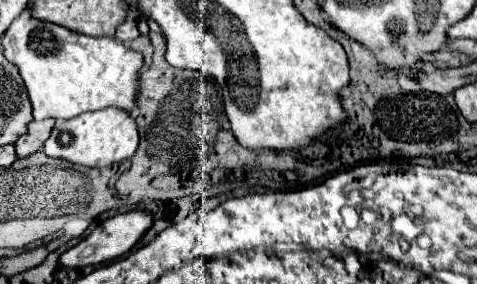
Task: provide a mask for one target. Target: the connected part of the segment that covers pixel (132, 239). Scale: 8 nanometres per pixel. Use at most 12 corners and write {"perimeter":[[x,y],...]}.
{"perimeter":[[130,210],[104,220],[60,256],[78,268],[126,254],[154,214]]}

